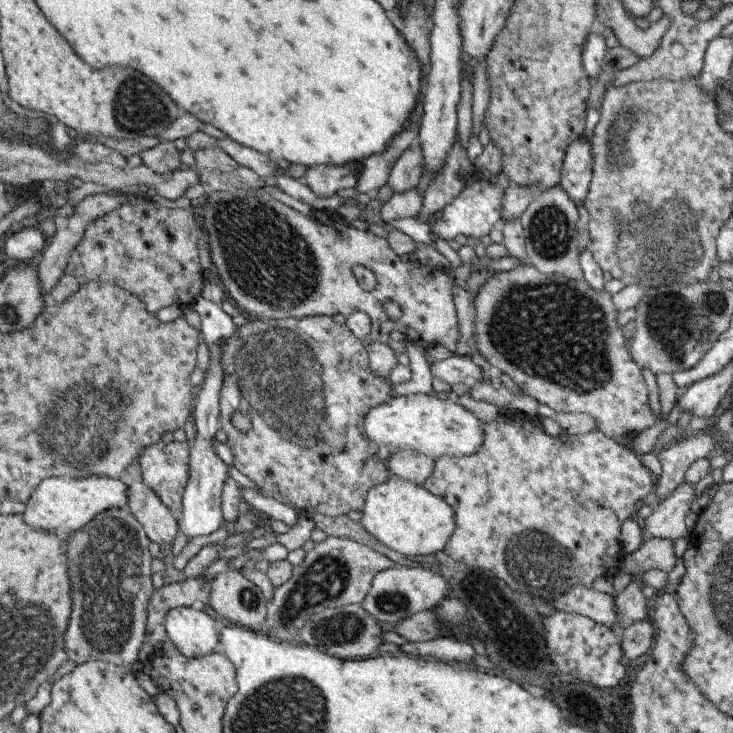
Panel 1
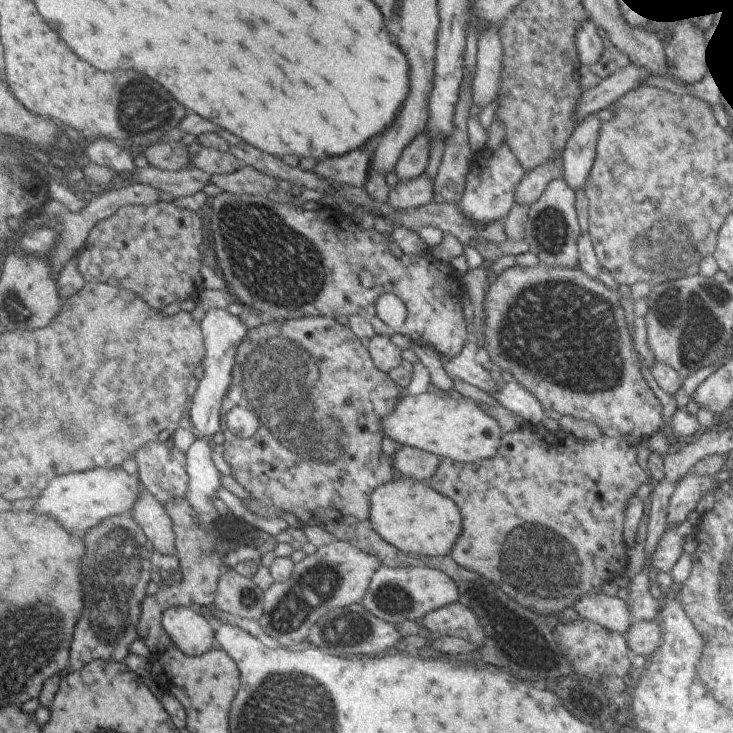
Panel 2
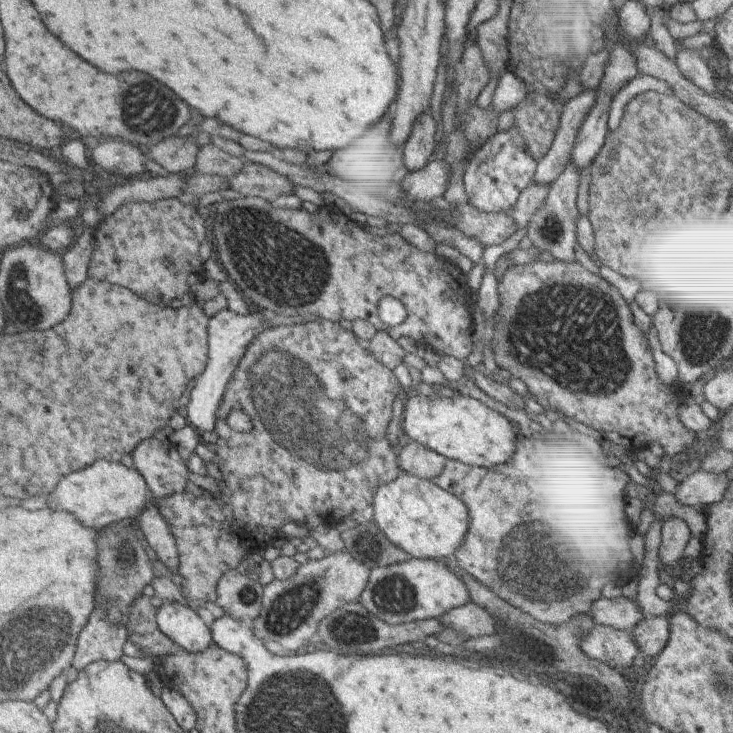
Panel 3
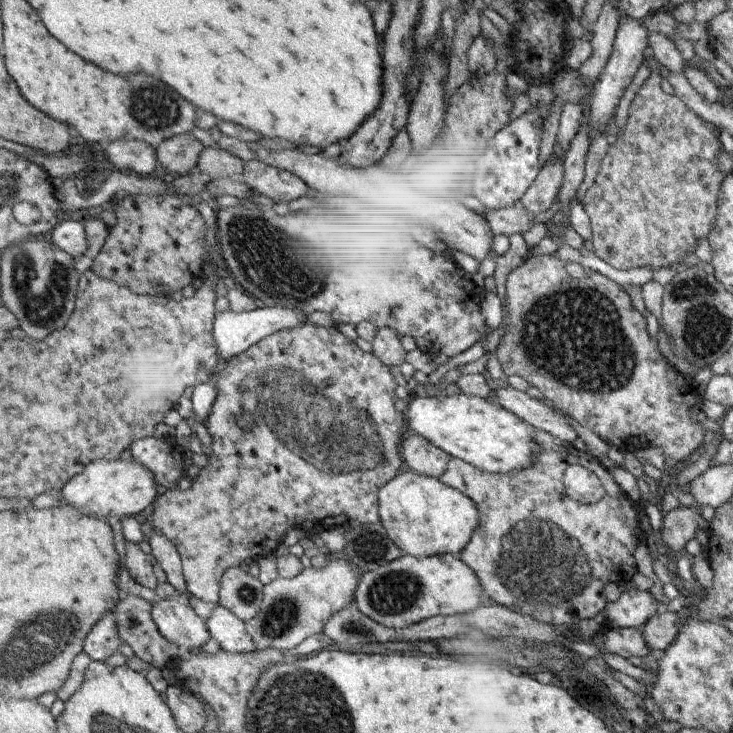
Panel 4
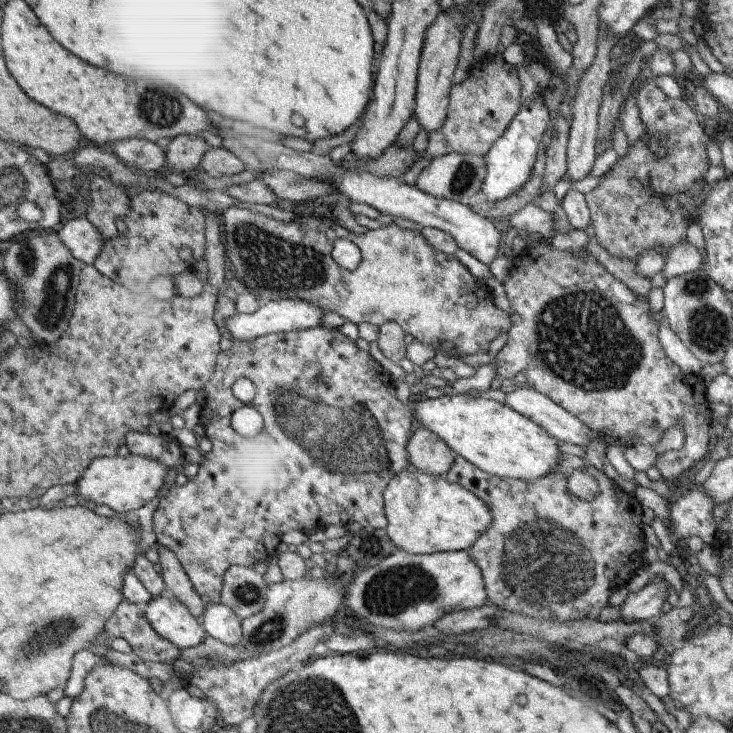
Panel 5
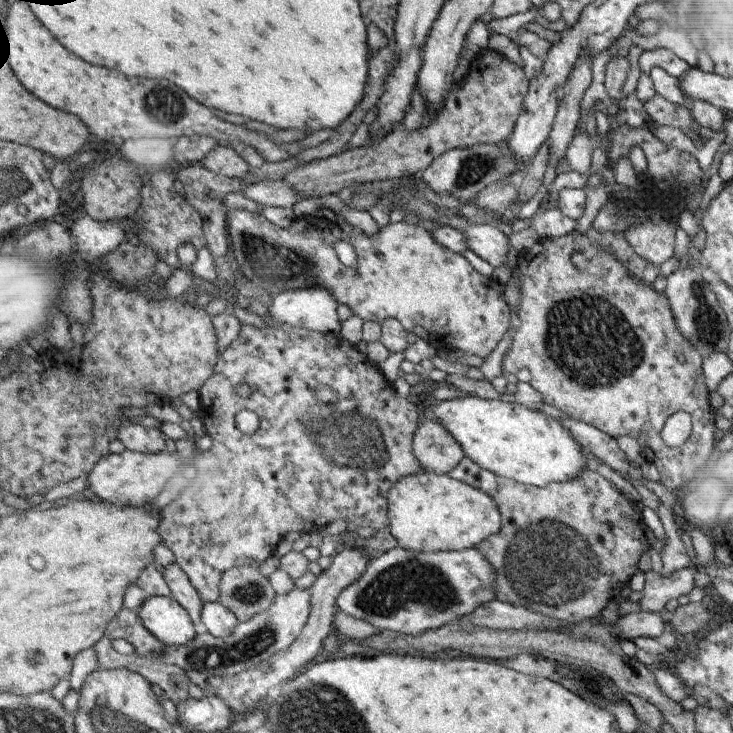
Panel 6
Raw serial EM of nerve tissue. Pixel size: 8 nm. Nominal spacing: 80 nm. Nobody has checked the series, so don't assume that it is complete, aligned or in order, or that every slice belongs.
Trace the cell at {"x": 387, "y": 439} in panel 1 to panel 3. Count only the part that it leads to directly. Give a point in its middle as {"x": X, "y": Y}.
{"x": 460, "y": 428}

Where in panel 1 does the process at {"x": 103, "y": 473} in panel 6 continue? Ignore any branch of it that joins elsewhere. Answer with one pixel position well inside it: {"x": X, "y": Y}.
{"x": 64, "y": 506}

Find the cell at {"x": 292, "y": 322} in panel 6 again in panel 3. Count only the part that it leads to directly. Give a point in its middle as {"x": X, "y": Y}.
{"x": 230, "y": 334}

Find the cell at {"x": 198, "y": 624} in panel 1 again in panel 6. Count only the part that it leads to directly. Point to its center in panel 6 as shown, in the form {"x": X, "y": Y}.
{"x": 168, "y": 620}

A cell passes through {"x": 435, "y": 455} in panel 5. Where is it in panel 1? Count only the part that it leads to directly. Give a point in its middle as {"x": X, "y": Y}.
{"x": 409, "y": 465}

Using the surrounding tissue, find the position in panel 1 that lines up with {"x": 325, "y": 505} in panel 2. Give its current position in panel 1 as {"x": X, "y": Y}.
{"x": 325, "y": 505}

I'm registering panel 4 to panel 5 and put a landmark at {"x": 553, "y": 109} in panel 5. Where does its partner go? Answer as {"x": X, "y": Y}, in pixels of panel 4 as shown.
{"x": 553, "y": 109}

